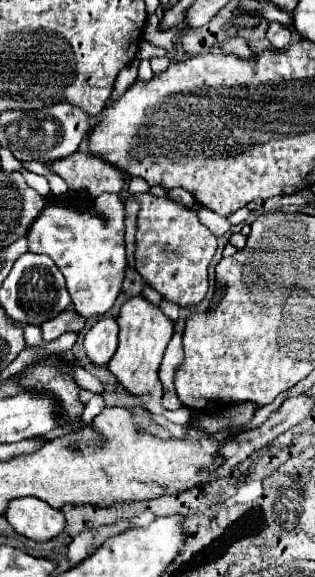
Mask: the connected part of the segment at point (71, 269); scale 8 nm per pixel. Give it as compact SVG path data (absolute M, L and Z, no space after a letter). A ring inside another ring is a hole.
M117 194L97 198L97 212L75 212L63 204L47 204L29 228L29 252L47 254L67 280L73 308L89 318L105 314L117 300L125 278L125 208Z

